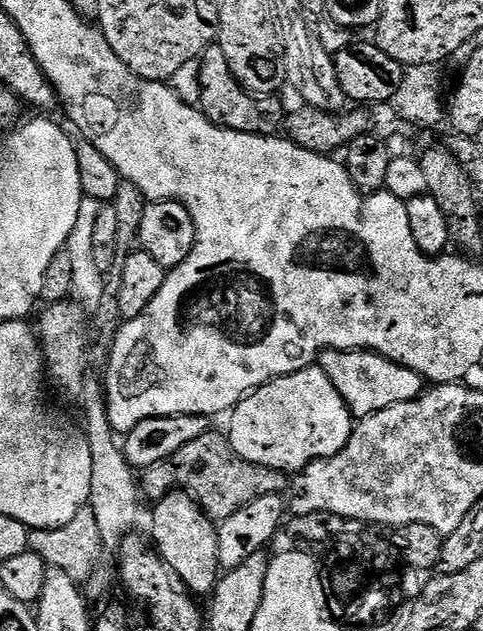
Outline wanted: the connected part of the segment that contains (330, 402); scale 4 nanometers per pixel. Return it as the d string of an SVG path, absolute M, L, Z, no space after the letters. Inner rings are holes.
M320 367L301 369L254 389L228 414L229 446L247 463L293 475L321 457L334 457L353 433L354 418Z

